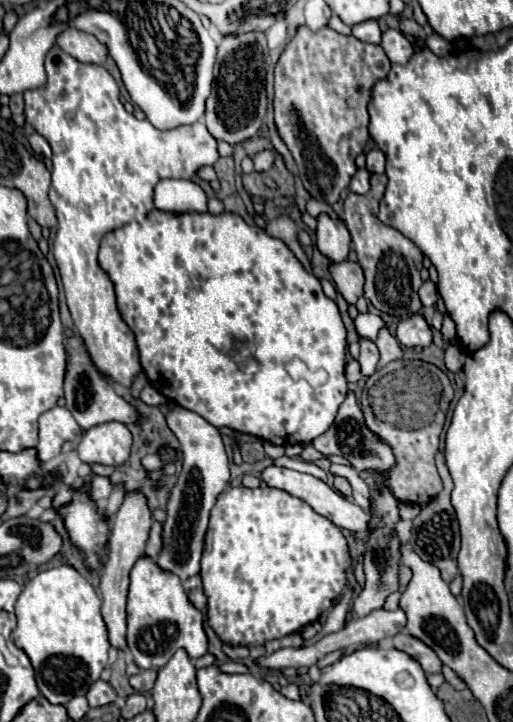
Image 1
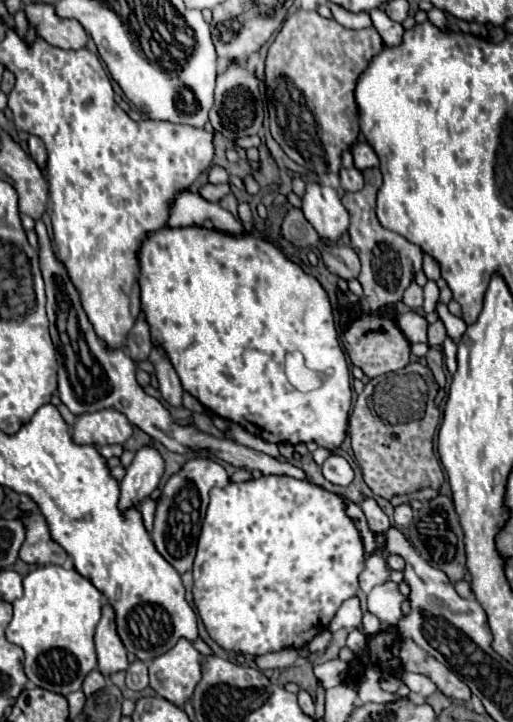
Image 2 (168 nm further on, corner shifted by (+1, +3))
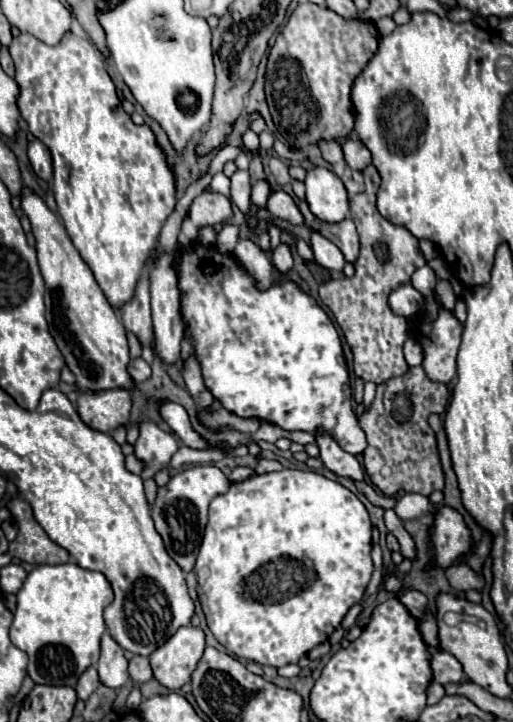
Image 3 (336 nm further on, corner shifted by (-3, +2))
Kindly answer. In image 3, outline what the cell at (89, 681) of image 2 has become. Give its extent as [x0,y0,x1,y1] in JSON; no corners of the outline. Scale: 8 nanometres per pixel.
[75,666,101,700]

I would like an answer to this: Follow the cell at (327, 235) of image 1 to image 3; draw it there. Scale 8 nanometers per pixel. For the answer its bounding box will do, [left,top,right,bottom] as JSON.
[305,168,349,224]

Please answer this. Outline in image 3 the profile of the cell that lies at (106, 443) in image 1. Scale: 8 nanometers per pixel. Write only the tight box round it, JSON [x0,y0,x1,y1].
[77,390,131,434]

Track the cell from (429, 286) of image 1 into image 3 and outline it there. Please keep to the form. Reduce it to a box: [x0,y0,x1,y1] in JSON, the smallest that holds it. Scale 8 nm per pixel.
[389,284,423,318]

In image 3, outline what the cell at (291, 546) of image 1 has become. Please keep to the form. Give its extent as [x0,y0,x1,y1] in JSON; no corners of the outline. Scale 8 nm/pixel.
[195,470,373,666]

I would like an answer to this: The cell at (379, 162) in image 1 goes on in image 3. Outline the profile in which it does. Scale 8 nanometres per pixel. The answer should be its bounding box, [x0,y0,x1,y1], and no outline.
[343,138,371,170]

